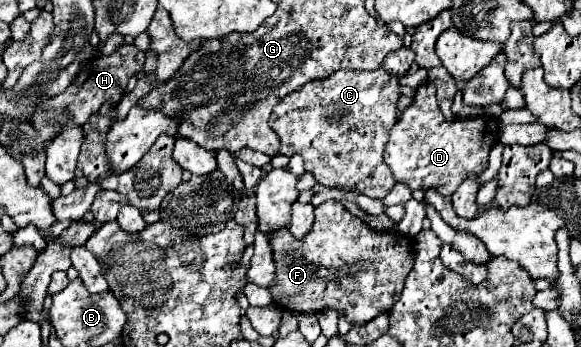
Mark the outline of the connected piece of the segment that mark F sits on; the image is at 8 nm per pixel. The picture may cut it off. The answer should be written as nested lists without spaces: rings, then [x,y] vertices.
[[[325,201],[321,203],[317,209],[315,209],[315,223],[313,223],[313,229],[311,233],[303,239],[303,241],[297,241],[289,231],[281,229],[281,233],[273,233],[271,237],[271,245],[273,245],[273,257],[275,257],[275,265],[277,265],[277,281],[273,287],[269,287],[271,295],[273,295],[273,301],[287,309],[287,311],[293,311],[293,313],[317,313],[321,309],[335,309],[335,311],[343,311],[349,319],[351,325],[365,325],[369,323],[371,319],[375,319],[379,313],[383,311],[389,311],[393,307],[393,303],[397,301],[397,297],[401,295],[401,289],[403,289],[403,283],[405,283],[405,277],[409,275],[409,271],[413,269],[413,253],[411,253],[411,247],[413,247],[413,241],[407,239],[405,235],[397,233],[397,231],[375,231],[371,227],[367,227],[367,223],[363,223],[359,217],[351,215],[347,209],[341,207],[341,203],[337,201]]]

